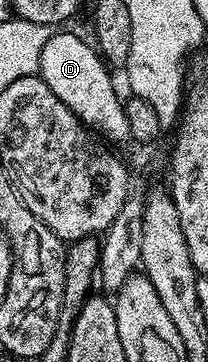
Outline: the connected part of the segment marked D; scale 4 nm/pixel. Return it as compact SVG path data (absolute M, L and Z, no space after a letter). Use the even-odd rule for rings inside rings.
M61 29L52 32L43 45L38 74L55 95L77 116L94 134L100 135L106 142L130 140L127 127L127 115L122 98L117 98L117 89L113 86L112 73L100 53L86 39Z

